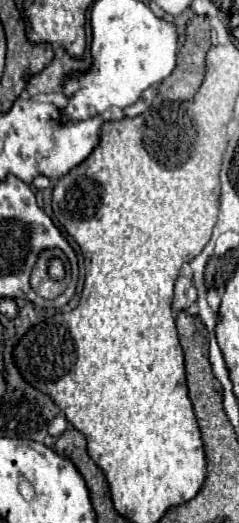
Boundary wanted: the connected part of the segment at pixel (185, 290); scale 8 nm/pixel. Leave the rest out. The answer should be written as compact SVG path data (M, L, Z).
M178 277L176 287L174 287L174 301L172 301L172 311L184 311L188 309L192 303L196 301L196 287L190 279L186 277Z

